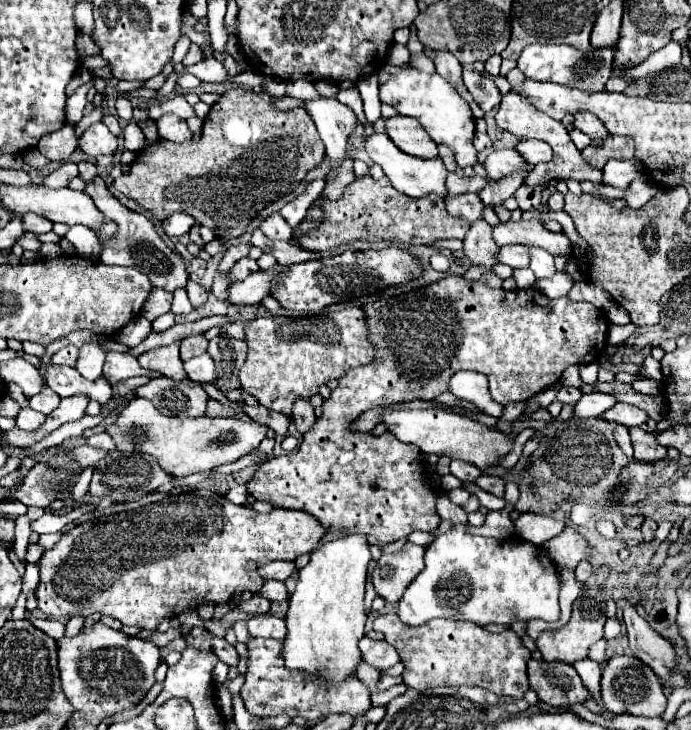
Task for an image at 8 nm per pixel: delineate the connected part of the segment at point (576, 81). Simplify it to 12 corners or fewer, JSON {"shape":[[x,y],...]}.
{"shape":[[529,45],[517,59],[527,79],[605,89],[613,49]]}

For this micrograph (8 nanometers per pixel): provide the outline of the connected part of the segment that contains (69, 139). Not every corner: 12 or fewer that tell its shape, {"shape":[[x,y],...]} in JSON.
{"shape":[[65,123],[45,135],[37,149],[65,161],[77,149],[75,127]]}

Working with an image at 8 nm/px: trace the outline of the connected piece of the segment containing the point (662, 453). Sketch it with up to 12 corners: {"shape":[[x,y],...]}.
{"shape":[[631,427],[635,461],[657,463],[667,459],[667,449],[655,435]]}

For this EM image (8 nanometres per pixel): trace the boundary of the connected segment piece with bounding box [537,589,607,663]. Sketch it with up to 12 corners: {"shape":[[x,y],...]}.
{"shape":[[583,591],[571,621],[543,631],[543,661],[575,663],[603,637],[605,601]]}

